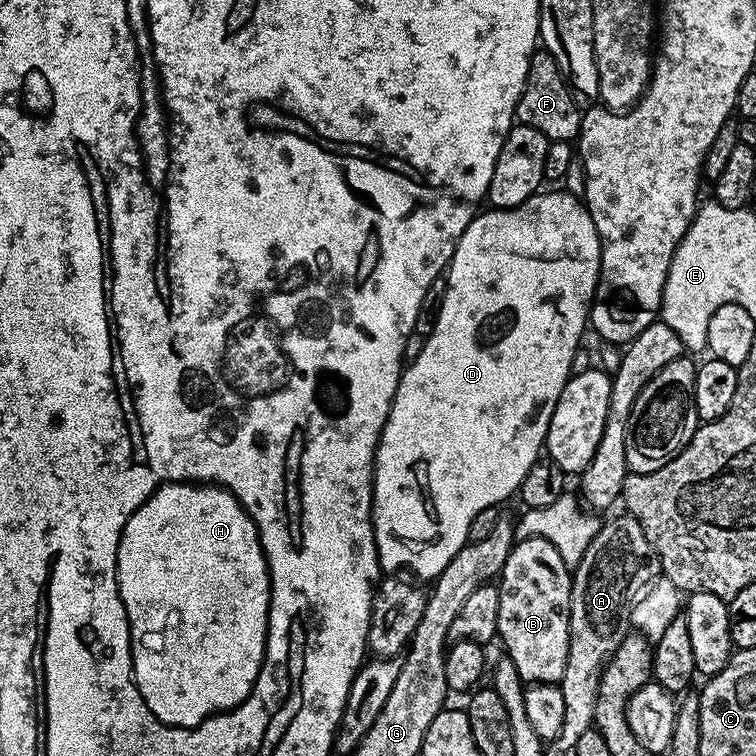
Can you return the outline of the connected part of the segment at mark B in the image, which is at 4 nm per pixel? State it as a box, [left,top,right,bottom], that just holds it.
[498,536,572,685]

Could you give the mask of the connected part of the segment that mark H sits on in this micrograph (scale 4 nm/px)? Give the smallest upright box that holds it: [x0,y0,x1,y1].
[116,482,272,728]

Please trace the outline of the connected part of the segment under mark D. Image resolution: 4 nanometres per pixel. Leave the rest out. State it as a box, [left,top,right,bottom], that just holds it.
[372,190,600,582]

